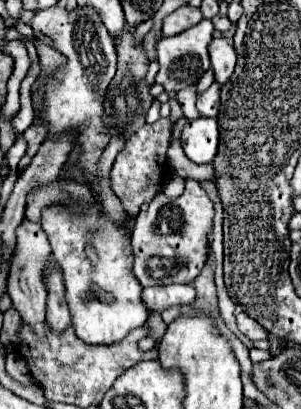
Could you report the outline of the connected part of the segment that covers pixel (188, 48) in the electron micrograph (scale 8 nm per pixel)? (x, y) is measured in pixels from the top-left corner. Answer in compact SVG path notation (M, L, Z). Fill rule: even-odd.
M202 20L196 26L188 28L186 32L180 32L170 38L162 38L158 42L158 62L160 70L154 78L156 84L162 84L166 92L178 92L190 84L196 84L202 74L210 68L210 58L208 58L208 44L212 40L214 26L210 20Z

